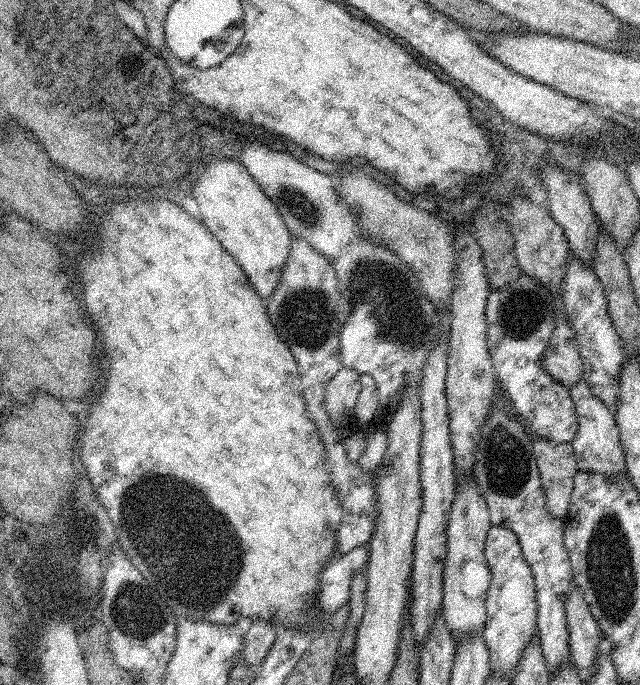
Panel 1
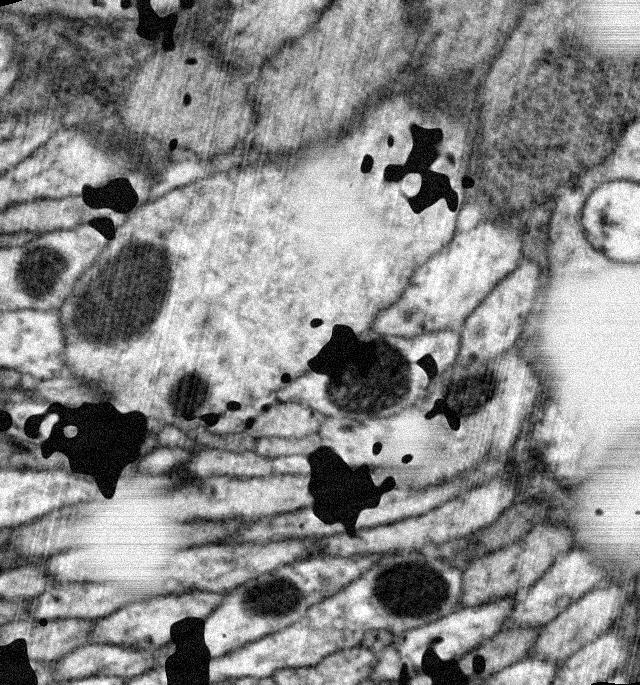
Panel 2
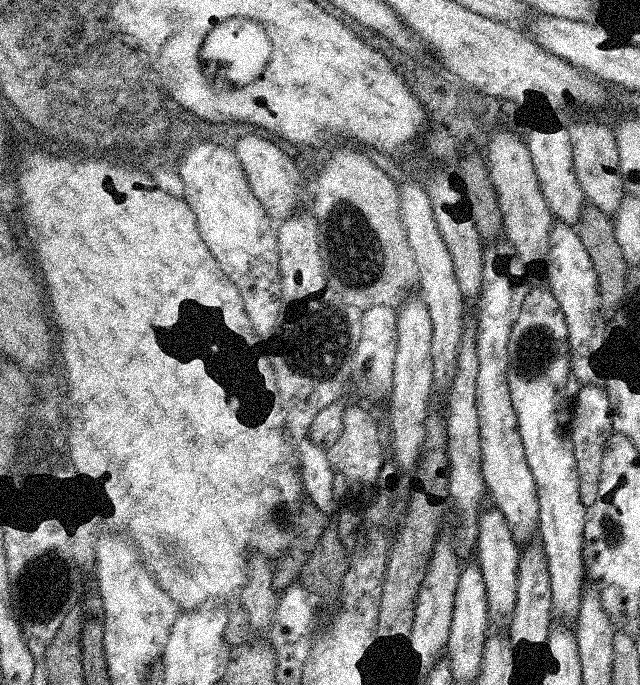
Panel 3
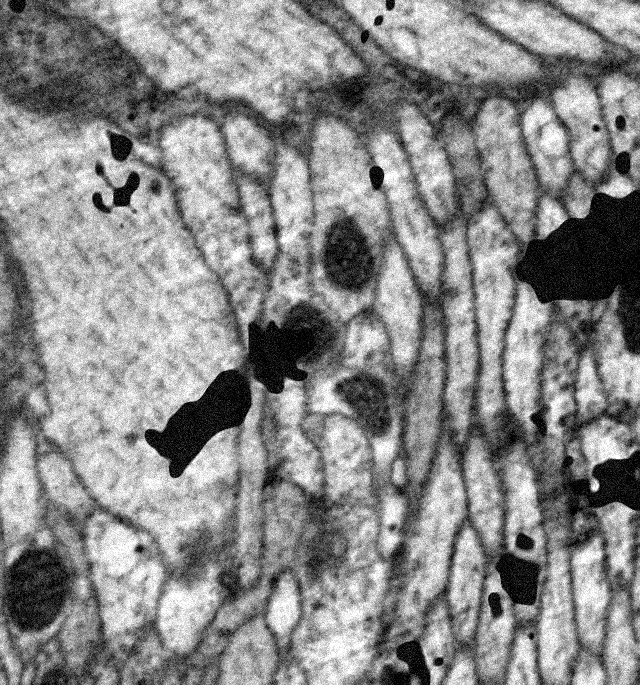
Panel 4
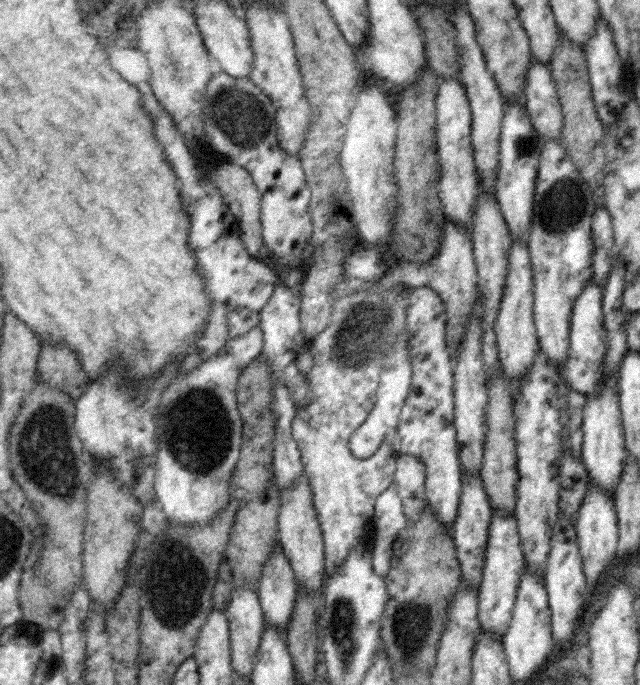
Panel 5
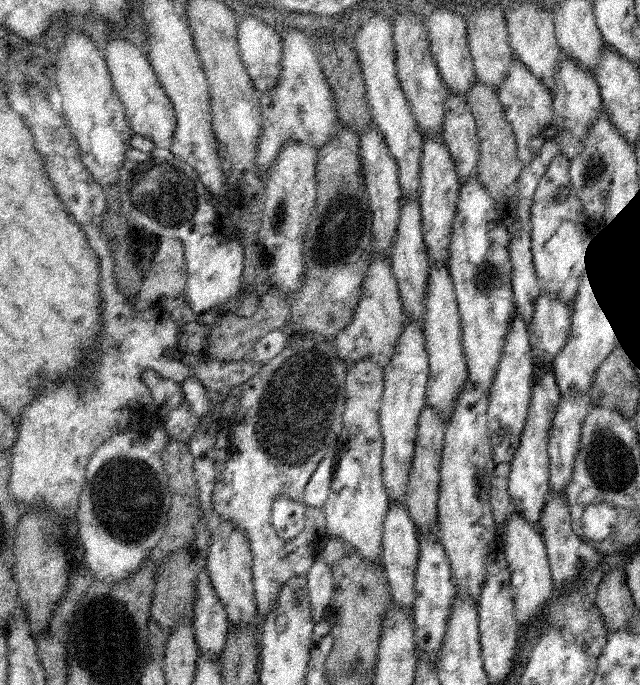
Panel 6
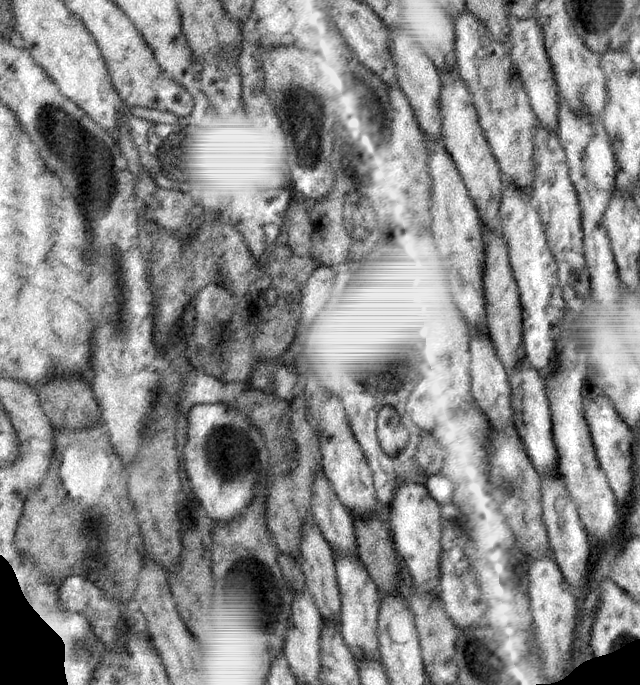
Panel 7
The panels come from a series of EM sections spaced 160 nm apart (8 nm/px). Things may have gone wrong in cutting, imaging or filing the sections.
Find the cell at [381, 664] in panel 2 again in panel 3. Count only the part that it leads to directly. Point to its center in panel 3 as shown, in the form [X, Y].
[573, 281]

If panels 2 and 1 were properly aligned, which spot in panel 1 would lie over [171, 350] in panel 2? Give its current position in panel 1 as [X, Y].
[235, 501]

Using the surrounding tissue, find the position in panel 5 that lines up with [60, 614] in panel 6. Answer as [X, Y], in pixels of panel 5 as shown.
[124, 533]

